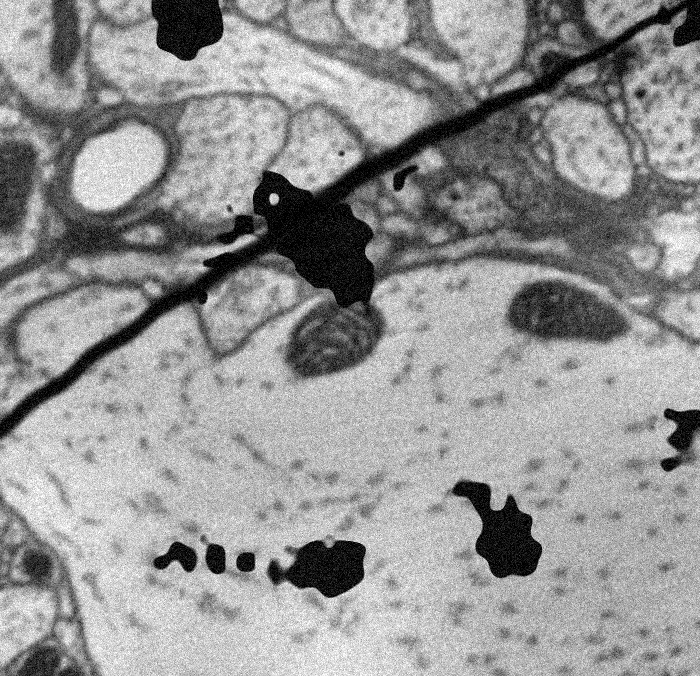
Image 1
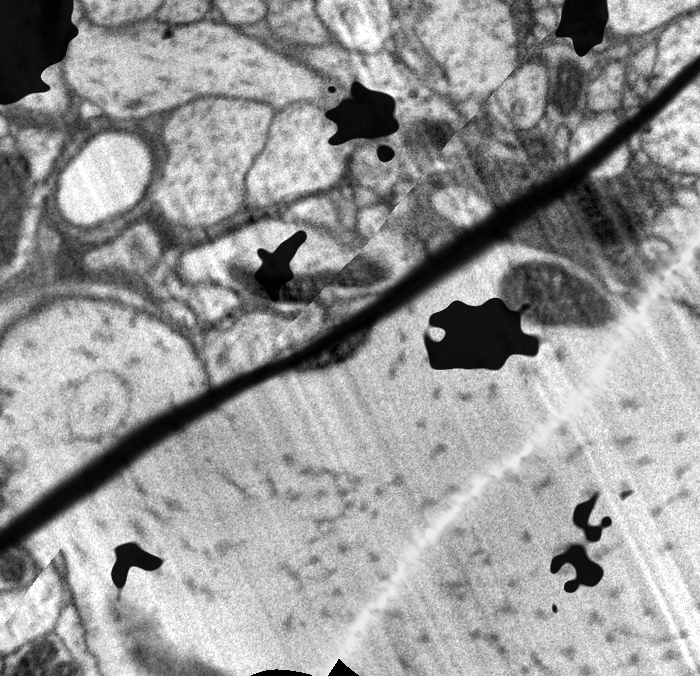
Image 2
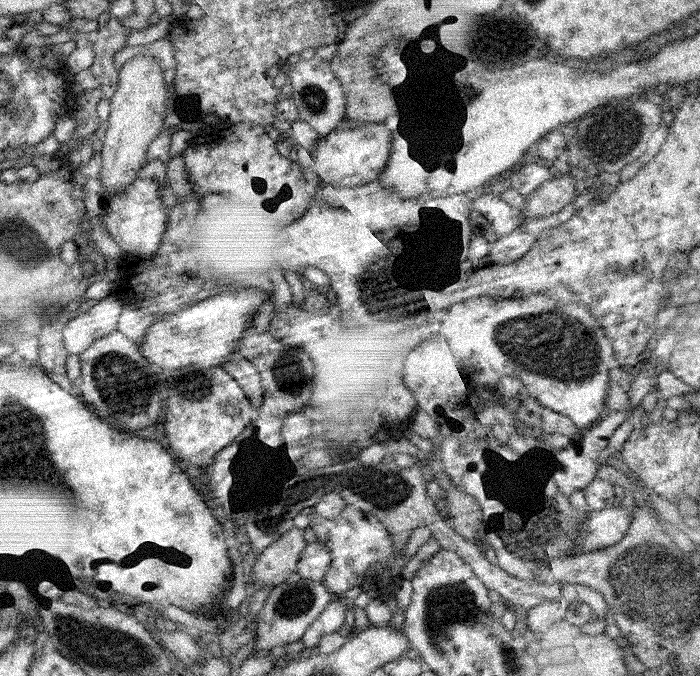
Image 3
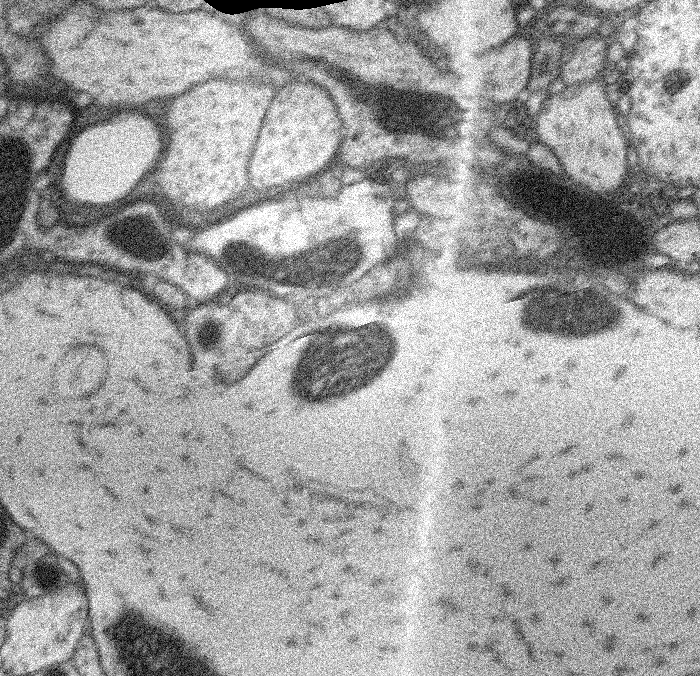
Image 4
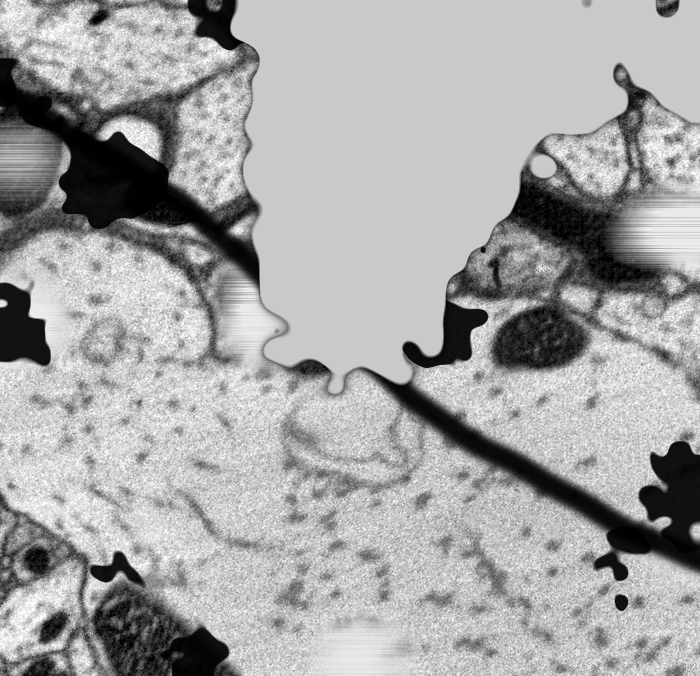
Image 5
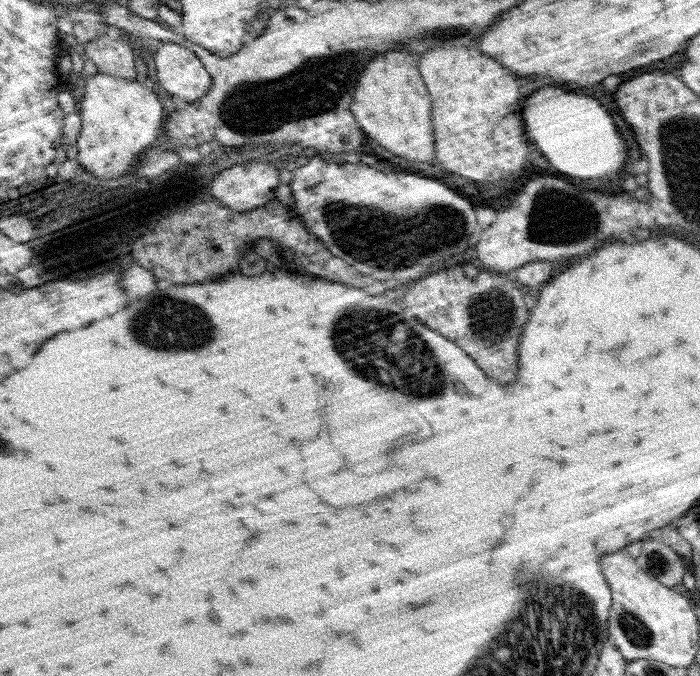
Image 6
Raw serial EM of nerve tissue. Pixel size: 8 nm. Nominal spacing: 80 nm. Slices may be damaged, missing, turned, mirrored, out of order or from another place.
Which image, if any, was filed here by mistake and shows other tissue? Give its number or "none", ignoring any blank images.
3

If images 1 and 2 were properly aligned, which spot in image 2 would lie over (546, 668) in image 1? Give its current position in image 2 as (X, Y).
(558, 648)

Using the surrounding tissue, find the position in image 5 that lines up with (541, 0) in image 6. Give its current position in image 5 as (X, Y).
(161, 13)

